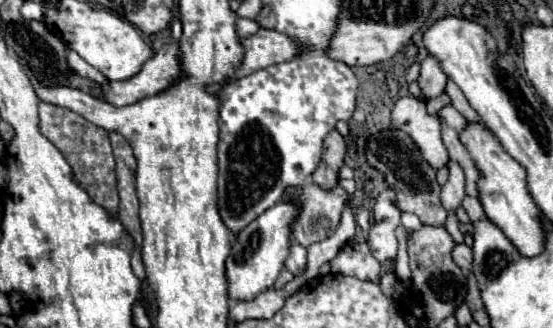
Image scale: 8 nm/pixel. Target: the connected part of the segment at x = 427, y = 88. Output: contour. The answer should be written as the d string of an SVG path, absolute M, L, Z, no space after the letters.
M428 56L426 60L420 62L420 76L418 76L418 86L424 94L424 100L432 100L438 98L444 92L446 86L446 74L438 68L436 60L432 56Z

